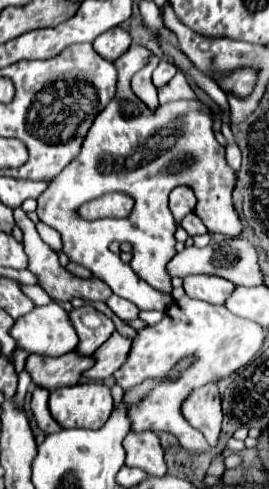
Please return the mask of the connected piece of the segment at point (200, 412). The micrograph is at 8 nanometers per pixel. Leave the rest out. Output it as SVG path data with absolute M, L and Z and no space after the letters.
M206 384L194 390L182 404L182 414L196 430L204 434L206 440L214 442L222 426L222 406L216 384Z

